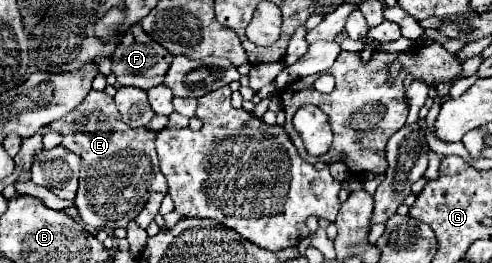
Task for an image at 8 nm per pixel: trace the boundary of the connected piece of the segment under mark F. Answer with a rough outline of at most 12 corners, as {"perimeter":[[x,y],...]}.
{"perimeter":[[141,24],[121,38],[111,70],[121,86],[163,84],[173,56]]}

